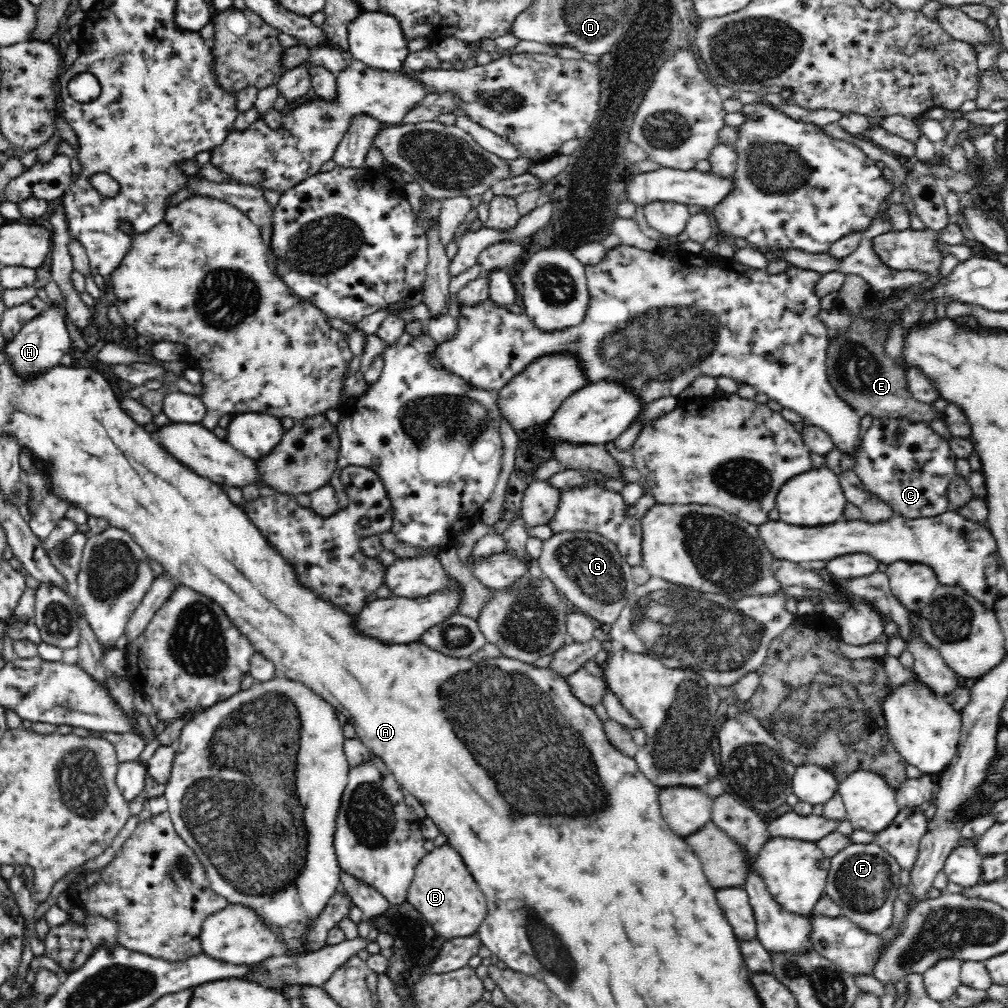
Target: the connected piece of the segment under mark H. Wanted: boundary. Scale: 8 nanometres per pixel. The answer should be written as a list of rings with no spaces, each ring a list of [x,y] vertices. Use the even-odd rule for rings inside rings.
[[[63,297],[63,304],[48,301],[46,308],[26,322],[20,332],[6,343],[4,351],[15,376],[23,382],[30,382],[30,379],[42,376],[50,372],[52,368],[60,366],[60,361],[63,356],[68,355],[70,344],[72,344],[66,328],[67,319],[65,297]]]

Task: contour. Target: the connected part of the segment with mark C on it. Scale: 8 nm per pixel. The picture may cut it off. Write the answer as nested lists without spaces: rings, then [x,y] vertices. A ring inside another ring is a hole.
[[[876,418],[873,420],[872,425],[868,428],[868,431],[865,432],[864,437],[861,438],[861,444],[854,450],[852,454],[854,459],[854,466],[852,471],[856,472],[856,475],[860,477],[862,481],[862,489],[867,492],[867,494],[872,494],[877,497],[877,500],[884,502],[896,515],[904,518],[920,518],[920,517],[931,517],[950,512],[952,503],[950,503],[950,498],[948,497],[948,486],[954,475],[957,474],[955,462],[957,456],[953,454],[949,440],[946,440],[944,437],[938,435],[930,424],[926,422],[913,422],[906,418]]]

